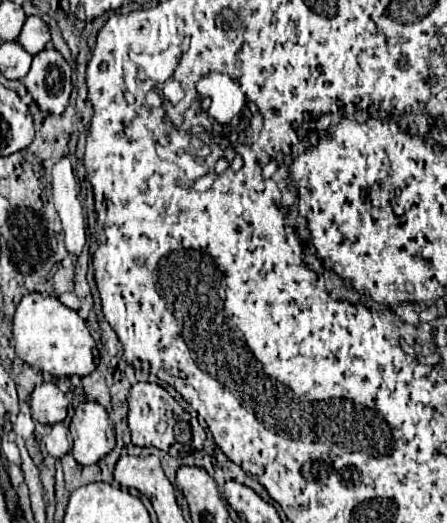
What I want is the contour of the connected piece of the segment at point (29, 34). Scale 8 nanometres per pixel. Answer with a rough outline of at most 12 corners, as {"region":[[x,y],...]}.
{"region":[[28,16],[18,44],[38,54],[50,42],[50,30],[38,16]]}

